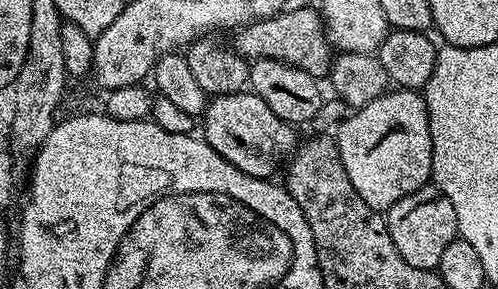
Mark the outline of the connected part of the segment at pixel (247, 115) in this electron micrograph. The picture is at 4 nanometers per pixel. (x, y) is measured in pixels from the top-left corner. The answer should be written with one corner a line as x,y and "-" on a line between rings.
252,92
216,95
206,105
203,121
205,143
247,176
272,179
277,166
284,167
299,145
299,137
293,131
296,129
290,123
279,120
279,116
275,116
271,108
267,108
267,104
263,104
263,100

